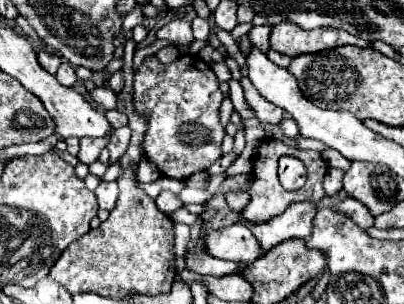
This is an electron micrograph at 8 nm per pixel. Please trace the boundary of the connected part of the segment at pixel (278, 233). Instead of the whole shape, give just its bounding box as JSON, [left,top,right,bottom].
[252,203,316,253]

